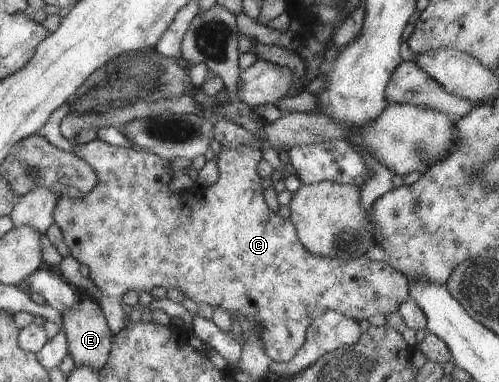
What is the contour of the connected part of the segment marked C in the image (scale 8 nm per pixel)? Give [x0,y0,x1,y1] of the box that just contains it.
[54,139,409,363]

